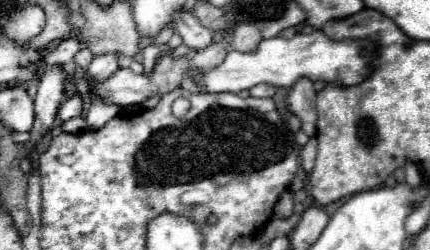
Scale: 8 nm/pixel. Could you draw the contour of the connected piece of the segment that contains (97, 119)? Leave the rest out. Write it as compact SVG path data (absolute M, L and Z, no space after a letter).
M93 96L91 108L89 108L87 118L85 118L87 128L89 128L89 130L99 130L99 128L105 126L111 118L115 118L119 112L121 112L119 106L105 106L97 96Z

